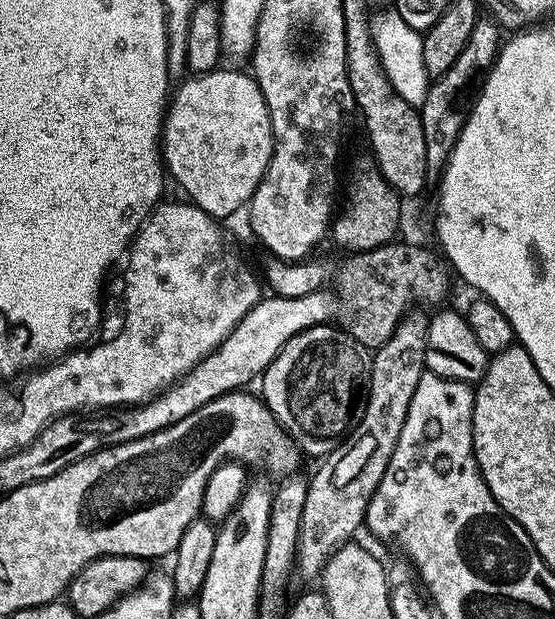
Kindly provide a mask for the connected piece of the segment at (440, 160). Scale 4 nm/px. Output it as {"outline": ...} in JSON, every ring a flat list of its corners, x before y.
{"outline":[[480,17,476,25,472,25,468,45,464,45,460,57,456,57,452,69,448,69,448,73,437,76,431,82,418,112,420,121,424,125,424,150,428,152,427,180,437,180,446,167,448,157,460,135,460,129,464,129,466,119,470,116,470,109,482,86,482,80,498,57,500,46,498,31,500,32,500,24,497,19]]}

